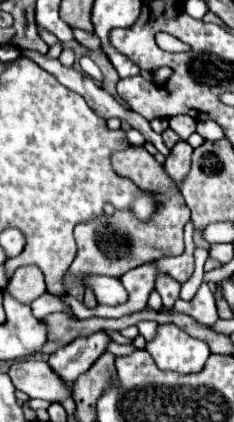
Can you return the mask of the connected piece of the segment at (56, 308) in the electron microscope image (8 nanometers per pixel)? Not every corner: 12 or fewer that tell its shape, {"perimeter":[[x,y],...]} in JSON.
{"perimeter":[[52,294],[36,298],[30,308],[38,318],[70,310]]}

